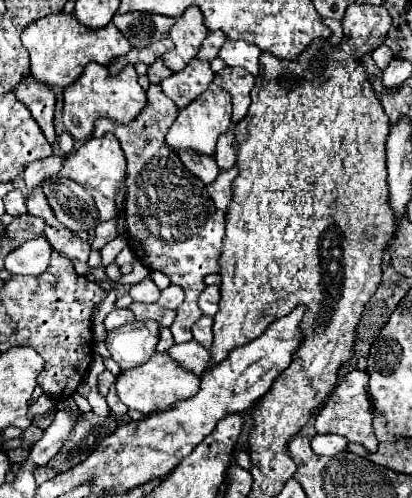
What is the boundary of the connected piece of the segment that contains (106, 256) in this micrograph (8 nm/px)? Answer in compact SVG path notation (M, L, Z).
M117 236L115 240L111 240L103 250L101 250L101 256L103 256L103 264L109 266L113 262L113 258L128 245L127 240L121 236Z

